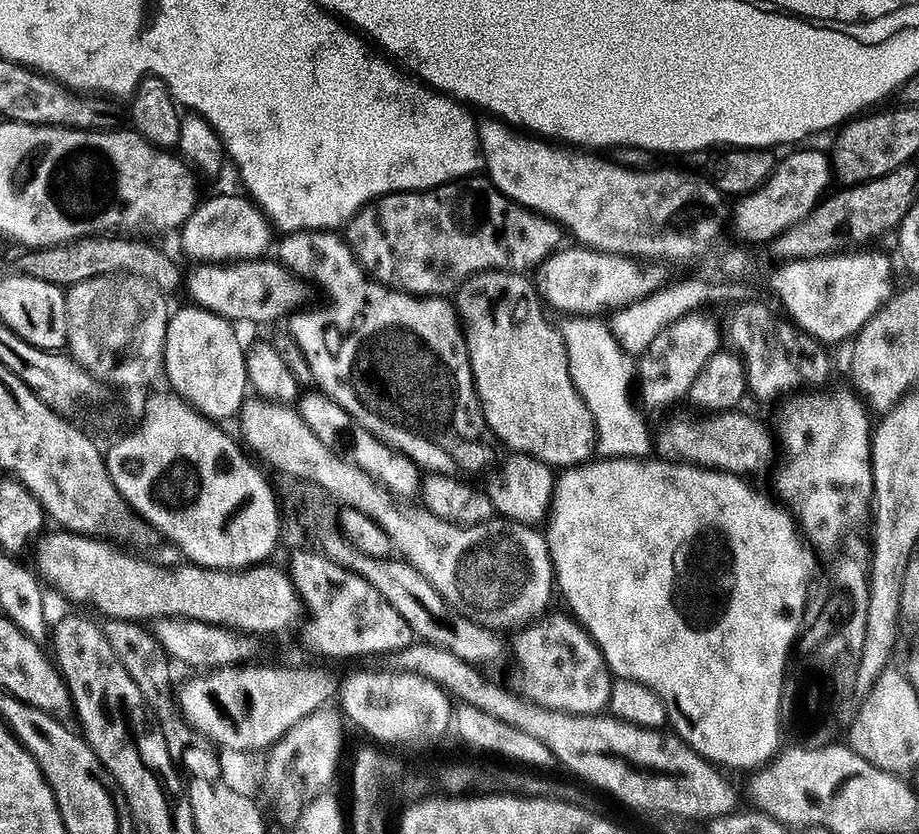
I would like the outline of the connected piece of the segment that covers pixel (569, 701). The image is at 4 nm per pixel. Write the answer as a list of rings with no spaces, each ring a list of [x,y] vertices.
[[[553,611],[515,633],[516,641],[510,648],[516,651],[516,664],[520,667],[520,688],[523,699],[548,708],[552,712],[568,712],[571,716],[599,716],[609,711],[612,702],[614,677],[604,657],[604,651],[596,645],[590,633],[571,614]]]

